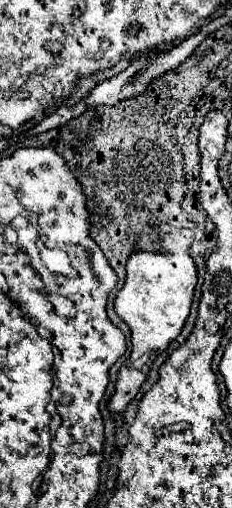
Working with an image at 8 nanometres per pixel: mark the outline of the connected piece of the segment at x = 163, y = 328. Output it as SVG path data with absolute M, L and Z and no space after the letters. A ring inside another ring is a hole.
M160 234L161 250L157 252L133 252L126 264L126 279L117 294L115 310L125 318L131 328L133 350L129 360L119 370L115 394L109 400L109 412L125 412L127 404L135 398L141 384L147 380L153 360L181 334L183 324L190 314L194 290L198 281L195 262L189 256L189 243L181 234ZM127 296L131 298L127 302Z

